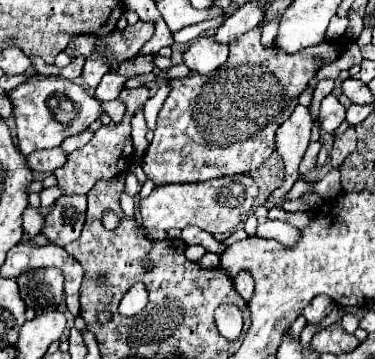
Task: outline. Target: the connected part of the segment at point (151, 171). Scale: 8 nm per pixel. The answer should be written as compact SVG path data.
M254 28L236 38L236 42L230 42L230 56L226 64L220 66L220 70L214 70L206 76L190 74L188 78L170 80L172 90L160 108L154 138L142 158L142 170L146 172L146 176L154 182L154 186L164 186L206 182L220 176L246 174L256 170L274 152L274 134L278 126L292 114L294 106L298 104L300 92L314 76L314 58L320 56L326 62L336 60L340 42L342 40L326 40L324 44L302 50L298 54L286 54L276 46L270 50L262 48L260 28Z

